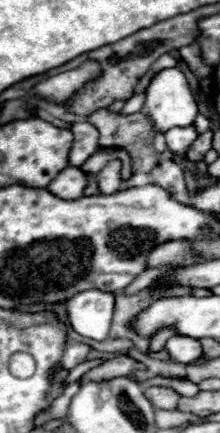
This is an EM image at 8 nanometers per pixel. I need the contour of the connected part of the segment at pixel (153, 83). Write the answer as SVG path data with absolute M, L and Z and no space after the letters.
M178 66L162 70L150 80L146 88L144 110L154 122L156 130L160 130L162 134L172 126L194 124L198 106L186 76Z

